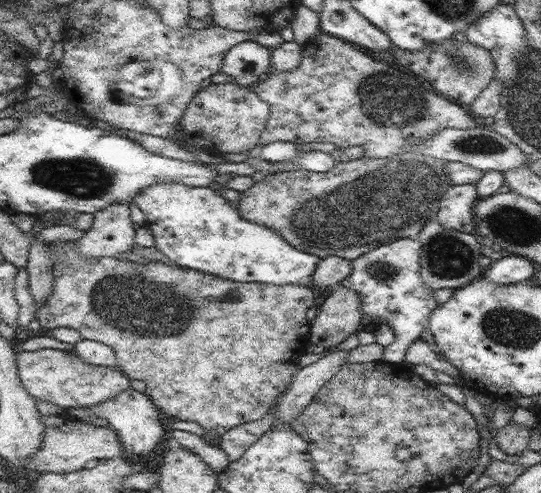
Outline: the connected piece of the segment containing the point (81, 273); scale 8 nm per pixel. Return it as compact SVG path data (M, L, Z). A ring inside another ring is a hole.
M56 241L52 243L52 247L56 247L58 251L58 259L56 267L54 267L54 275L56 275L56 291L50 297L48 303L38 303L38 311L36 317L40 321L40 327L44 329L60 329L60 327L72 327L76 331L80 331L84 335L84 339L88 341L96 341L96 343L104 343L108 347L112 347L114 357L116 357L116 367L128 375L130 381L142 381L146 385L146 395L158 405L160 413L172 415L178 421L194 421L198 423L206 435L210 439L214 437L222 437L226 431L230 431L232 427L238 427L242 423L252 423L258 419L264 419L268 409L276 403L278 395L286 391L286 387L290 385L294 373L298 371L298 359L306 353L308 345L310 345L310 321L306 321L304 313L306 309L310 309L312 303L312 289L310 285L272 285L272 283L236 283L232 279L222 279L218 275L210 275L210 273L202 273L202 271L182 271L176 267L168 267L164 263L146 263L146 265L136 265L132 261L126 259L112 259L112 257L94 257L94 259L86 259L82 255L82 251L76 249L74 241Z

